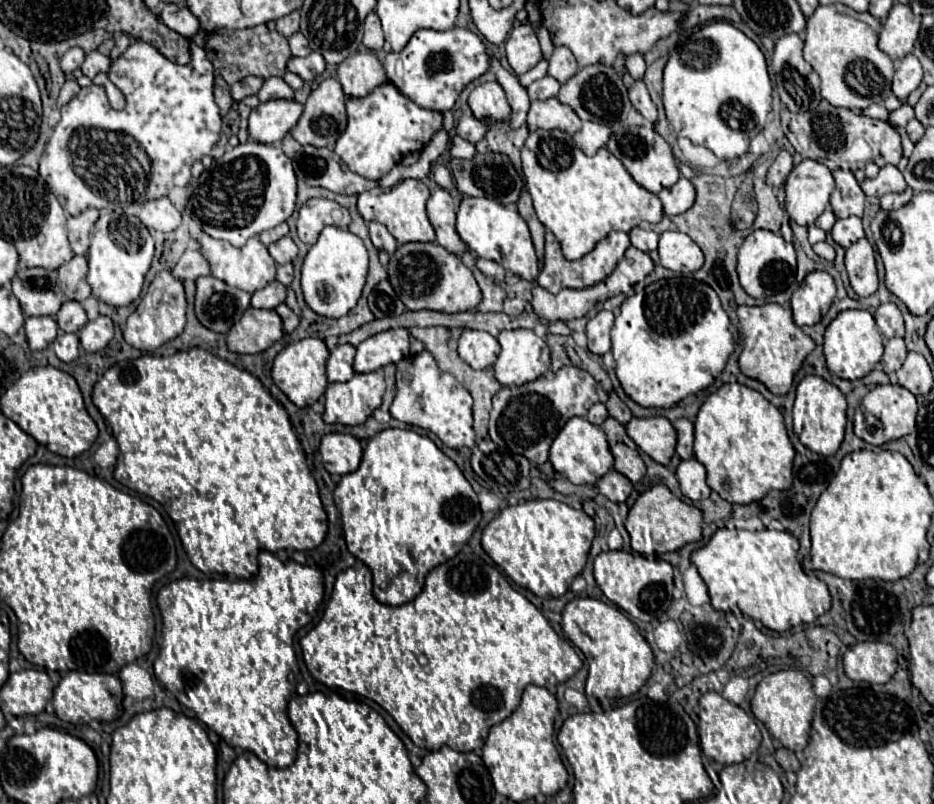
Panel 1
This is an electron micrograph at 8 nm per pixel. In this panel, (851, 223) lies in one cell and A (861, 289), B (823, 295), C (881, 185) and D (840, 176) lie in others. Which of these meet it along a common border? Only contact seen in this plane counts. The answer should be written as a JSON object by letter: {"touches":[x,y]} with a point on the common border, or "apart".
{"A":{"touches":[855,242]},"B":"apart","C":"apart","D":{"touches":[850,216]}}

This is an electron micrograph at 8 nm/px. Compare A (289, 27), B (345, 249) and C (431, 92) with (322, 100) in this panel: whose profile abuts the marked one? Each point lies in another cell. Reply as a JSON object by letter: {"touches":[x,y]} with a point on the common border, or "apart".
{"A":"apart","B":"apart","C":"apart"}

